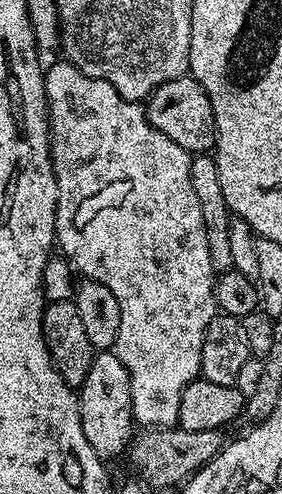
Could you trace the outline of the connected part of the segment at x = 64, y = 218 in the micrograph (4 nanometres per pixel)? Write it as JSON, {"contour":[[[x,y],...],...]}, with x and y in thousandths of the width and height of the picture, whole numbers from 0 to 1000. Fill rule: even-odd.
{"contour":[[[213,126],[191,138],[163,136],[160,204],[174,209],[174,271],[188,294],[188,342],[202,362],[202,482],[199,500],[262,545],[298,565],[344,567],[394,595],[408,595],[408,611],[422,611],[422,684],[408,684],[401,704],[418,725],[450,741],[450,757],[465,765],[465,818],[472,848],[504,868],[606,866],[635,846],[635,818],[663,781],[713,761],[713,719],[720,717],[720,676],[734,676],[734,660],[748,660],[755,642],[773,638],[770,605],[755,593],[762,549],[738,506],[734,466],[723,457],[720,425],[706,417],[706,401],[691,401],[691,385],[677,377],[677,316],[656,308],[592,271],[550,257],[521,233],[518,221],[489,204],[454,202],[394,174],[394,166],[365,166],[351,158],[323,158],[294,150],[262,130]]]}

